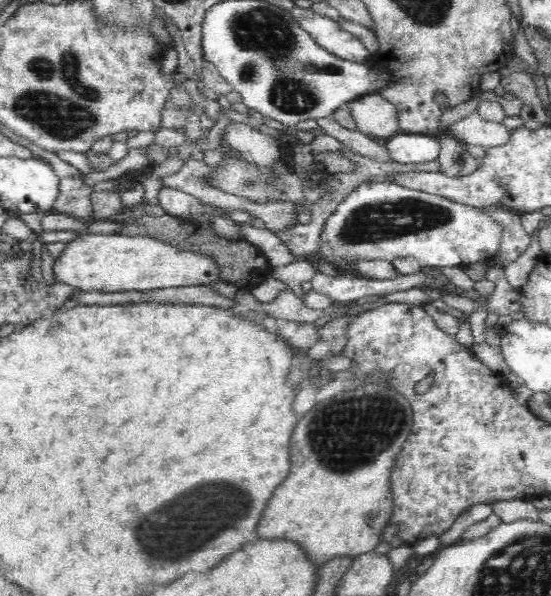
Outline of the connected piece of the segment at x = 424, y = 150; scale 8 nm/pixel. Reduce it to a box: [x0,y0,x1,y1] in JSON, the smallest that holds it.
[385,134,444,165]

